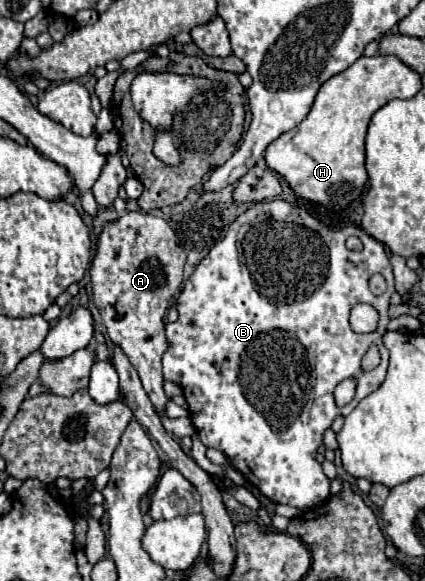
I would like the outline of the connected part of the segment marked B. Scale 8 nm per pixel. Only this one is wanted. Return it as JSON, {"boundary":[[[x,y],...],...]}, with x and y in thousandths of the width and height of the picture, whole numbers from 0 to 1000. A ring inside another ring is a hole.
{"boundary":[[[661,341],[605,348],[539,389],[529,410],[492,430],[454,475],[435,485],[431,503],[416,513],[421,551],[388,558],[398,602],[384,613],[384,651],[416,657],[431,668],[449,726],[473,730],[464,740],[473,761],[487,771],[520,775],[586,833],[605,836],[628,857],[656,867],[708,878],[751,871],[774,861],[774,823],[741,792],[765,740],[788,716],[816,716],[845,688],[868,682],[868,675],[882,675],[906,654],[915,606],[896,582],[915,554],[911,530],[925,503],[925,465],[906,423],[845,389],[774,396],[722,361],[685,355]],[[821,406],[840,406],[859,420],[849,434],[816,430],[812,413]],[[882,468],[896,468],[911,482],[911,503],[896,509],[882,509],[868,499],[868,475]],[[845,520],[873,523],[892,537],[887,571],[835,575],[821,565],[821,537]],[[873,592],[887,596],[896,627],[878,640],[854,640],[849,616]],[[821,647],[840,651],[840,678],[816,699],[798,702],[784,671]]]}

